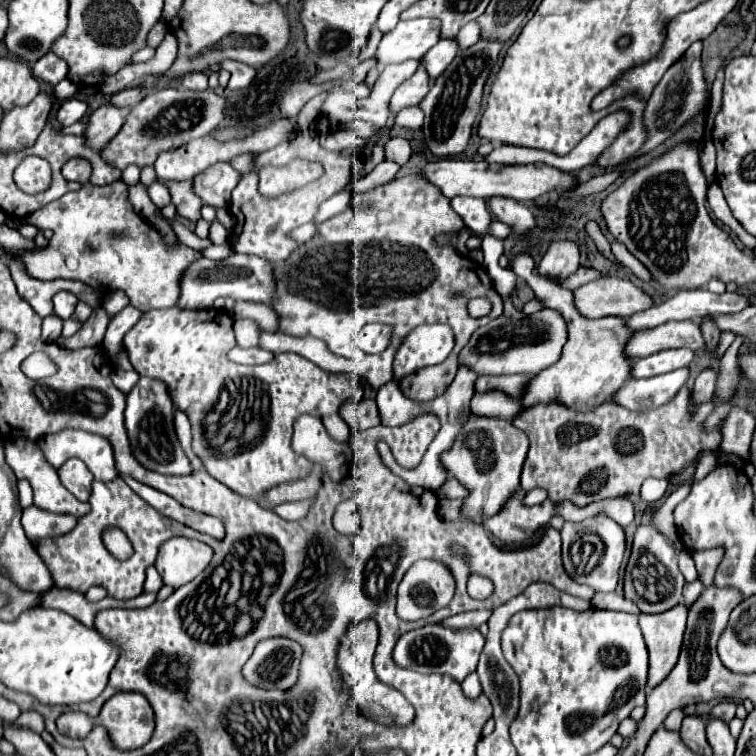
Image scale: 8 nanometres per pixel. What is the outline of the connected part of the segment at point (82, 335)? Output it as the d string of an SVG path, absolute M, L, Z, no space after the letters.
M97 308L97 310L93 310L93 314L89 316L89 320L83 322L81 330L79 330L75 336L71 336L69 340L59 338L57 344L63 344L63 346L67 346L67 348L71 348L71 350L75 350L75 348L85 348L85 346L91 346L91 348L101 346L101 340L103 340L103 334L105 334L105 330L107 330L107 324L109 324L107 314L105 314L101 308Z

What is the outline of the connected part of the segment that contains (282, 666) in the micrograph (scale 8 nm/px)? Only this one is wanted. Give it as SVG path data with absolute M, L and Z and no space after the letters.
M267 638L255 646L253 656L243 666L249 682L261 688L289 690L299 678L303 648L291 638Z

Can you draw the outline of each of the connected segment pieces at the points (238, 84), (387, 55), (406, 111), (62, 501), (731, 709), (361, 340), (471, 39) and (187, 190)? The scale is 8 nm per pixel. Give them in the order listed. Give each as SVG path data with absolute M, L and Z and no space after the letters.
M221 60L219 66L223 70L229 70L231 76L229 79L229 88L231 90L239 90L239 88L247 88L255 76L255 70L241 64L241 62L233 62L233 60Z
M431 18L407 20L407 22L399 22L395 30L383 36L375 56L383 64L421 60L439 40L441 40L439 20L431 20Z
M411 106L404 108L397 114L395 125L409 130L409 132L417 132L423 128L424 117L424 113L419 106Z
M11 440L5 444L5 460L9 464L11 470L15 472L15 476L27 478L31 482L33 488L33 502L37 508L43 508L47 512L55 512L55 514L71 514L77 520L83 518L85 514L89 514L89 502L79 502L77 498L73 498L73 494L69 490L63 488L63 484L59 482L57 470L45 460L41 448L37 446L37 442L31 440Z
M719 702L715 708L713 708L713 718L719 718L723 722L729 722L733 716L735 716L735 702Z
M367 324L355 338L355 346L367 354L381 354L391 344L391 326Z
M477 20L467 22L467 26L457 34L457 40L459 40L461 48L469 48L469 46L475 44L479 38L481 38L481 32L479 32L479 24L477 24Z
M159 180L159 182L163 182L163 184L169 188L171 200L173 200L173 204L177 206L177 214L179 214L179 216L183 216L183 218L187 218L187 220L193 220L193 222L201 218L199 210L201 210L201 206L203 206L203 202L201 202L201 198L193 192L191 180L181 180L181 182L175 182L175 180Z

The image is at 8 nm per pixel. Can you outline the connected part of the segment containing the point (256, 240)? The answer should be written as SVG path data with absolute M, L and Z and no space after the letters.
M315 148L313 160L323 164L325 174L319 180L315 180L313 184L305 186L305 192L299 190L299 192L291 192L287 196L273 198L273 200L267 200L257 192L257 182L259 182L257 170L243 174L241 182L233 190L233 198L229 204L231 214L237 218L237 224L231 232L231 246L235 252L255 254L255 256L261 256L269 262L287 260L301 246L301 242L293 240L289 236L289 232L293 232L299 224L311 222L315 218L321 202L325 202L327 198L331 198L333 194L337 194L341 190L351 188L353 174L355 174L355 158L341 156L341 154L327 152L327 150L321 150L321 154L317 154L317 148Z

